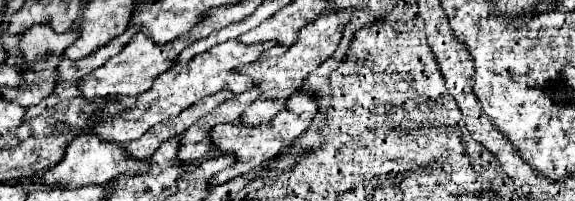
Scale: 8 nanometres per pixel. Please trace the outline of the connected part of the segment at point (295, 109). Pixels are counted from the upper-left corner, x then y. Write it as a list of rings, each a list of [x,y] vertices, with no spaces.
[[[294,93],[284,109],[268,123],[268,125],[260,125],[256,129],[240,129],[240,125],[216,125],[214,129],[210,129],[210,141],[212,141],[212,147],[218,149],[220,153],[226,153],[226,155],[234,155],[236,161],[234,165],[230,165],[228,169],[216,173],[208,185],[222,185],[234,177],[240,177],[240,175],[246,175],[250,173],[252,169],[268,163],[274,155],[278,155],[286,145],[290,145],[300,133],[304,133],[310,125],[310,121],[314,119],[314,115],[318,113],[318,103],[308,95],[308,93]]]

